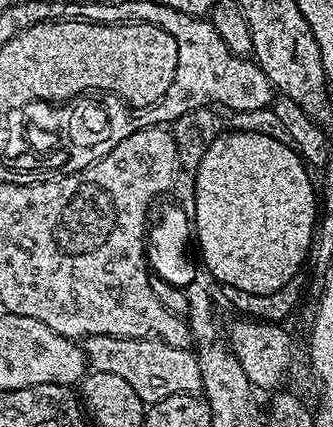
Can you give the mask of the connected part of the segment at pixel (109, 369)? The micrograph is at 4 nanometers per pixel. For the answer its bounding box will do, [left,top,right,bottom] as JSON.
[84,335,202,404]

